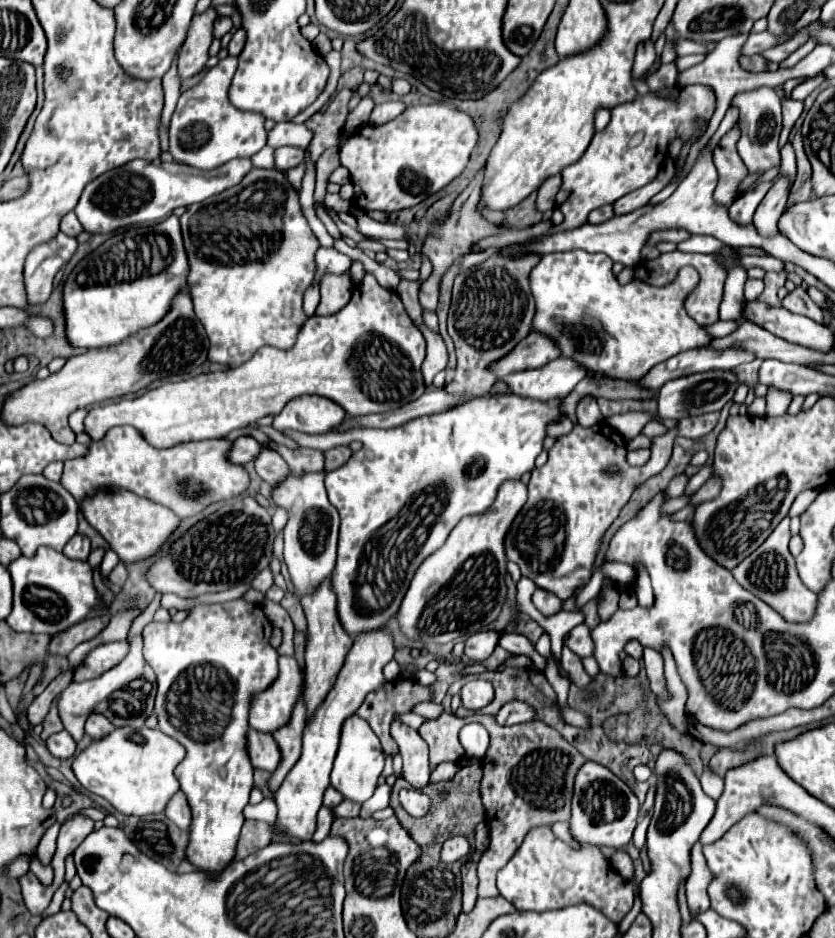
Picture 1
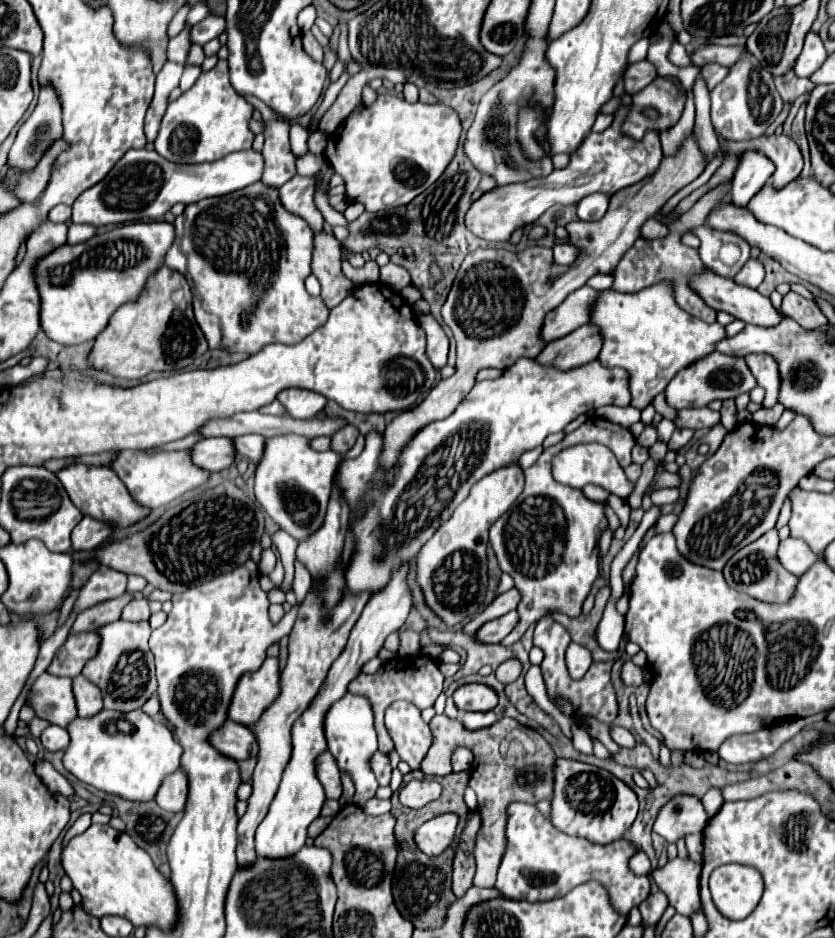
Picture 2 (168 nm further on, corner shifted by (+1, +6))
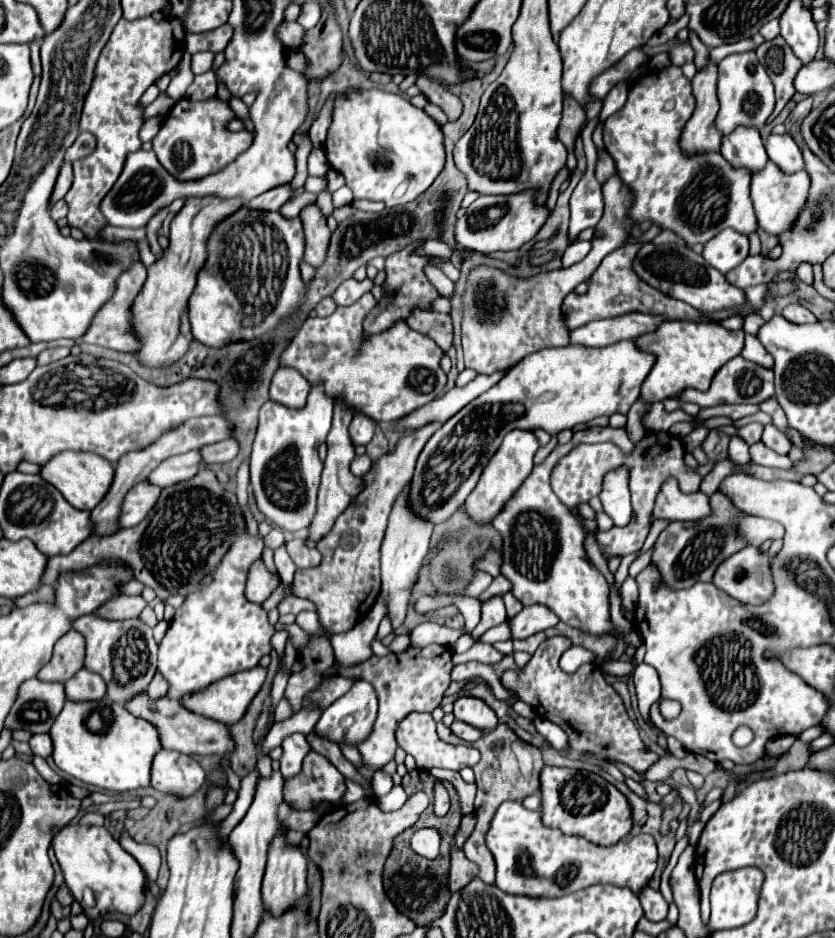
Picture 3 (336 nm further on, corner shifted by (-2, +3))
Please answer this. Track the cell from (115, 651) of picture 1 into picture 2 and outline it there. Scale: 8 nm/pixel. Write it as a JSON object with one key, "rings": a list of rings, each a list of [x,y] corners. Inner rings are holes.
{"rings":[[[70,633],[66,643],[56,651],[46,673],[60,677],[80,675],[84,663],[96,655],[100,637],[96,633]]]}

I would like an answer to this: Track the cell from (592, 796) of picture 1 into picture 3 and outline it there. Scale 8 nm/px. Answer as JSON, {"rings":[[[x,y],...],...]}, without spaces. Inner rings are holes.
{"rings":[[[545,766],[541,772],[541,798],[543,824],[563,834],[587,838],[597,846],[613,846],[631,832],[633,810],[629,800],[611,782],[593,772]]]}

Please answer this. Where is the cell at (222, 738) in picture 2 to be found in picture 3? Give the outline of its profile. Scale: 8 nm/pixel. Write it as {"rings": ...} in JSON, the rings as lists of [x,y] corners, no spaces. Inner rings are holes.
{"rings":[[[141,694],[133,700],[127,702],[127,710],[139,718],[149,720],[151,724],[155,724],[159,728],[159,736],[161,736],[161,744],[167,750],[177,750],[183,754],[199,754],[199,756],[225,756],[229,752],[235,750],[235,740],[231,736],[231,730],[217,722],[211,720],[207,716],[199,716],[187,708],[183,708],[179,702],[171,700],[171,698],[161,698],[161,700],[149,700],[147,694]]]}

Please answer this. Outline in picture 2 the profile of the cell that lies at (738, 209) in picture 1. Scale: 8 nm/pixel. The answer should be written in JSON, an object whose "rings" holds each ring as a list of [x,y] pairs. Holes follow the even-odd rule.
{"rings":[[[744,151],[738,155],[730,197],[736,207],[746,207],[750,197],[756,195],[764,183],[770,181],[774,165],[760,151]]]}

